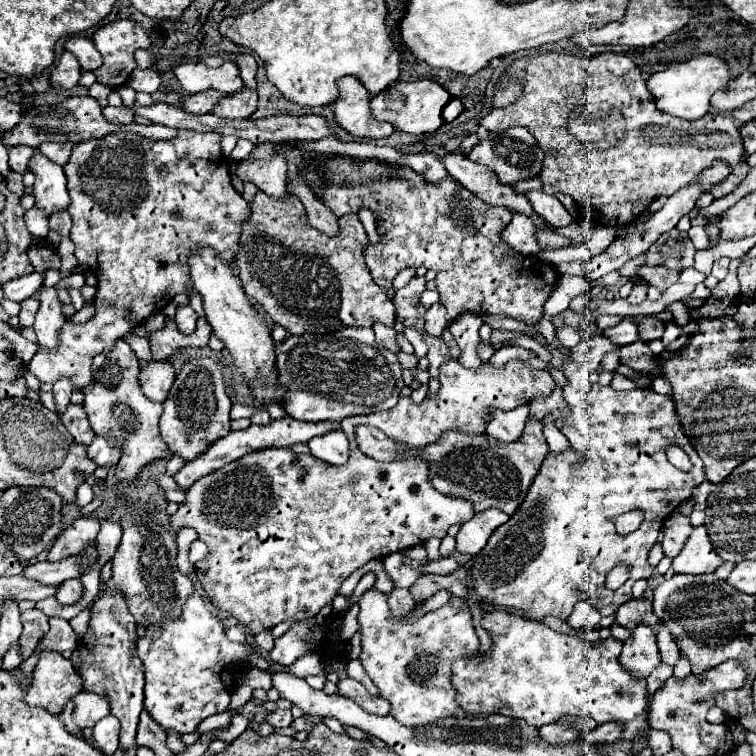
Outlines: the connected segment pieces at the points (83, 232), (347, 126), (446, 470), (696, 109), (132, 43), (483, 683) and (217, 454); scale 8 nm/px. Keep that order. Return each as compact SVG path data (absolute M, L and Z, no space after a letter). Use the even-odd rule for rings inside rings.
M183 129L173 141L149 141L133 133L89 139L89 143L77 143L73 147L71 159L63 169L71 195L69 215L73 219L71 241L75 243L75 257L81 265L91 267L99 281L93 299L95 315L79 325L67 320L61 329L61 347L57 351L35 353L27 369L41 383L55 383L67 377L71 379L73 391L81 391L93 381L91 365L95 355L109 353L117 339L133 333L135 327L149 315L161 311L175 295L189 295L193 285L187 259L197 247L211 247L223 263L235 265L241 225L249 221L251 207L231 185L229 163L221 153L219 133Z
M339 77L337 87L339 97L333 103L333 115L341 129L353 137L369 139L383 139L395 131L391 123L373 121L369 111L369 93L355 77Z
M529 417L527 425L525 425L525 433L521 435L521 439L517 443L501 443L489 435L461 435L457 431L447 431L445 435L441 435L441 439L429 447L425 447L421 451L421 457L429 463L429 473L431 473L431 481L433 485L437 485L437 489L445 495L457 495L457 497L465 497L471 499L473 509L475 511L485 511L485 509L501 509L507 515L513 515L517 511L517 507L523 503L535 475L541 469L543 459L547 457L547 441L543 435L543 425L537 423L537 419Z
M699 55L683 63L675 63L667 67L665 71L653 73L647 79L647 89L651 97L655 99L655 105L659 111L681 117L681 119L697 119L705 113L709 113L709 99L715 91L725 87L729 83L729 65L713 55Z
M117 19L103 25L93 35L93 41L97 51L103 55L103 65L95 71L97 81L109 87L125 85L135 69L133 53L151 47L143 27L131 19Z
M483 611L481 619L483 629L489 633L493 645L491 653L483 657L481 653L461 657L453 663L453 687L456 691L458 706L468 715L493 715L501 713L513 719L525 719L529 725L543 727L547 723L557 721L561 715L581 715L593 717L595 721L613 721L621 719L625 723L623 739L631 741L633 735L649 735L649 747L653 755L665 755L673 749L671 737L663 731L647 731L645 723L645 705L647 705L647 691L645 683L637 683L619 663L623 643L609 637L599 640L596 644L587 643L581 637L561 635L549 629L541 621L529 621L507 611Z
M283 417L283 419L273 419L267 425L251 425L249 429L243 429L243 431L231 431L227 437L217 439L217 443L213 443L213 447L209 447L209 451L205 451L205 455L193 459L193 463L185 463L185 467L175 475L175 481L183 489L189 489L201 477L225 467L227 463L241 459L243 455L247 455L251 451L259 451L259 449L267 449L267 447L291 447L295 443L307 443L309 439L313 439L317 435L325 435L325 433L335 431L335 429L339 429L339 423L335 423L335 421L305 423L305 421L297 421L293 417Z

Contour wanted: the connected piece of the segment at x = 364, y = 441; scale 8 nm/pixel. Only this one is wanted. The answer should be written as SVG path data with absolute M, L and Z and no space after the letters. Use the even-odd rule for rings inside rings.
M369 425L357 427L357 443L361 451L365 451L369 457L377 461L393 461L409 455L405 445L393 443L387 435L383 435L383 431L377 431Z

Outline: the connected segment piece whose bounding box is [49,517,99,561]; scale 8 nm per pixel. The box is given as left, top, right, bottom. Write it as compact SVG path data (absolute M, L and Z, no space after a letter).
M79 517L71 527L67 527L49 549L49 561L59 561L85 551L87 545L95 541L99 533L99 521L93 517Z

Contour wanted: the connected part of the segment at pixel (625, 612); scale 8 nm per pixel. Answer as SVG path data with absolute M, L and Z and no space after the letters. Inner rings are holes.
M631 599L629 603L623 603L617 609L615 619L617 619L619 625L623 625L627 629L633 629L633 627L637 627L641 623L655 629L657 623L659 623L657 615L651 609L651 601L645 601L645 599Z

